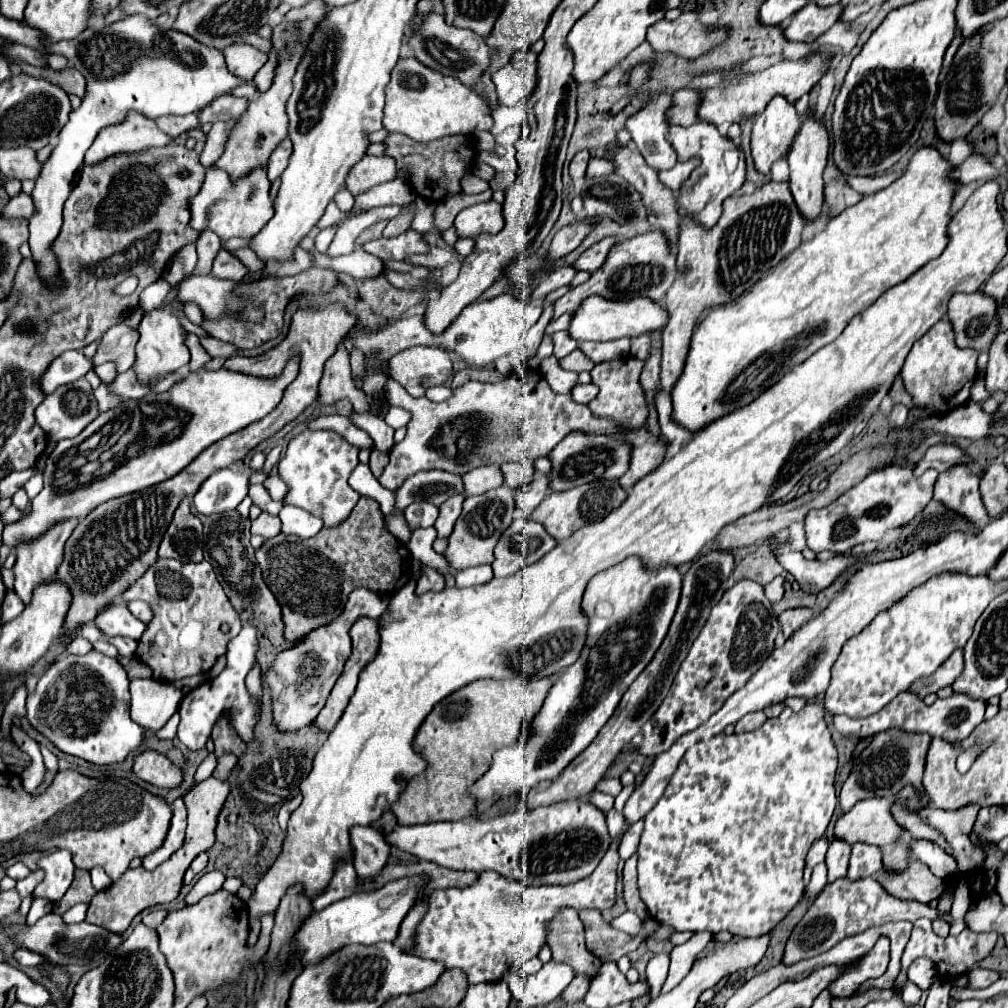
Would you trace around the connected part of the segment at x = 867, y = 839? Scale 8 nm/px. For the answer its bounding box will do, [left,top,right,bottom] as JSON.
[833,799,903,845]

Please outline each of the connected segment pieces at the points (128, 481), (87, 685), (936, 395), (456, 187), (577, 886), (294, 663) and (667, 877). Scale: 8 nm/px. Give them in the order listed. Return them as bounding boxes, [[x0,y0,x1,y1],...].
[[3,357,299,547],[25,651,145,765],[901,319,979,429],[385,133,477,203],[407,837,619,985],[267,589,389,731],[637,707,837,937]]

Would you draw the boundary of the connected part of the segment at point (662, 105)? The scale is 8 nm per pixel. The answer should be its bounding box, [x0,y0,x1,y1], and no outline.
[625,93,677,171]

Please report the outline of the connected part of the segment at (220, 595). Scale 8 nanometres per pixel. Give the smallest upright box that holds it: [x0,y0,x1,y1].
[121,559,241,681]

